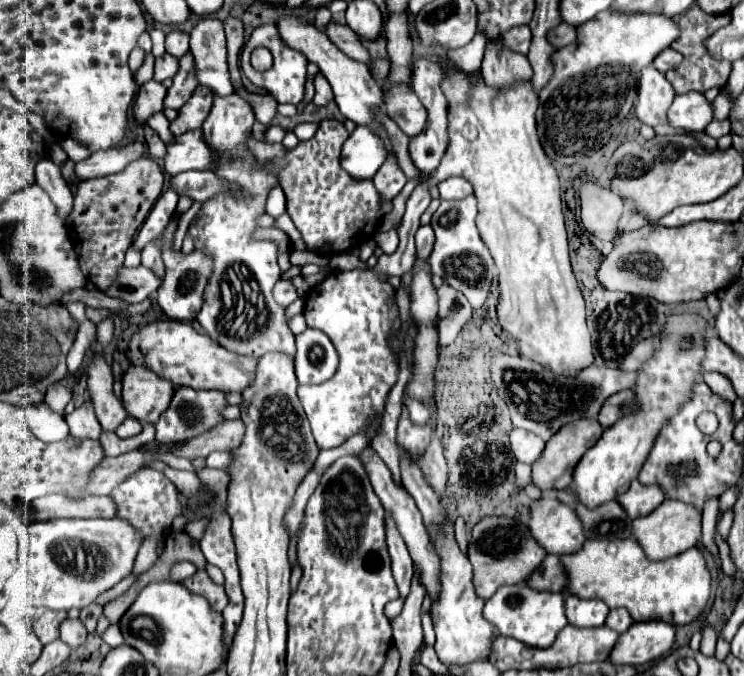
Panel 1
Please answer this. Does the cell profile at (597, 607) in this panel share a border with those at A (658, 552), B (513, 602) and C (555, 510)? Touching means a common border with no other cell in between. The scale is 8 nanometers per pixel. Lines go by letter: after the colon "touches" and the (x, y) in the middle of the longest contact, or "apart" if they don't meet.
A: apart
B: touches (564, 611)
C: apart

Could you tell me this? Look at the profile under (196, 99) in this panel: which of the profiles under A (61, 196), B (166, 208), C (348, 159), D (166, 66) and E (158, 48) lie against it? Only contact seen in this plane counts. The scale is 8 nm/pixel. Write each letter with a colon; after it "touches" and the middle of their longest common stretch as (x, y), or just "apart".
A: apart
B: apart
C: apart
D: apart
E: apart

